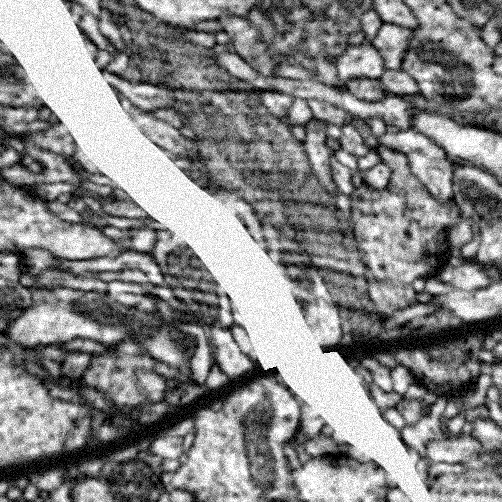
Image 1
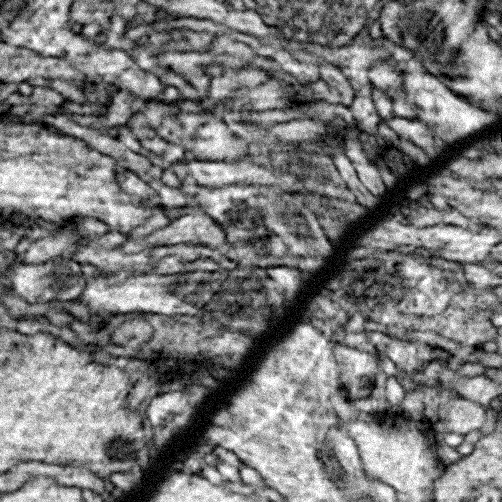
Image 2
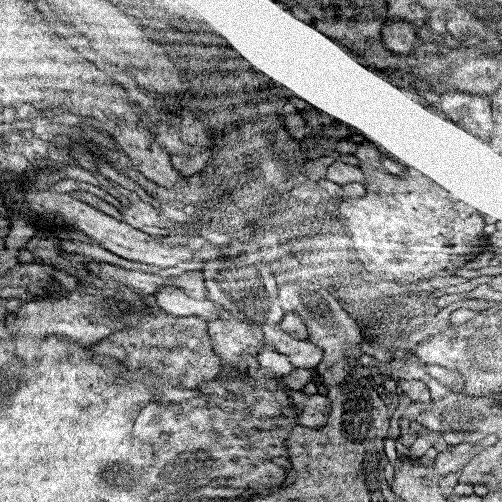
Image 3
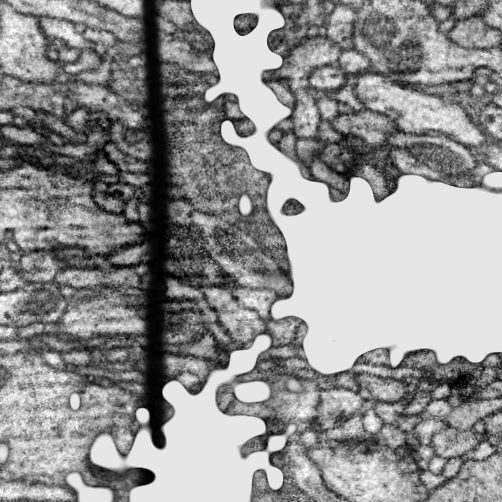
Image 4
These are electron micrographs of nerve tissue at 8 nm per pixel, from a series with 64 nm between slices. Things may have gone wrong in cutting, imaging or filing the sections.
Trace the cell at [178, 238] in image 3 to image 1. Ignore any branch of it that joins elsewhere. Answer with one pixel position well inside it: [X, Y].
[142, 240]

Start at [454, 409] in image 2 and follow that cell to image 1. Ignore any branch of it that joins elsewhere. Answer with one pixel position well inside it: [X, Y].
[449, 452]

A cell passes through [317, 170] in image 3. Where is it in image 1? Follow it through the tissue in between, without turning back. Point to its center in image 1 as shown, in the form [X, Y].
[347, 159]

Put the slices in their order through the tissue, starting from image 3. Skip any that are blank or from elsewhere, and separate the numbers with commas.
3, 1, 4, 2

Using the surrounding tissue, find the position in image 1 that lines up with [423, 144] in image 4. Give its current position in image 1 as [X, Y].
[460, 177]

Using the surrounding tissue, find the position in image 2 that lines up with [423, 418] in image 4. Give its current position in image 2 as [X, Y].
[439, 389]

